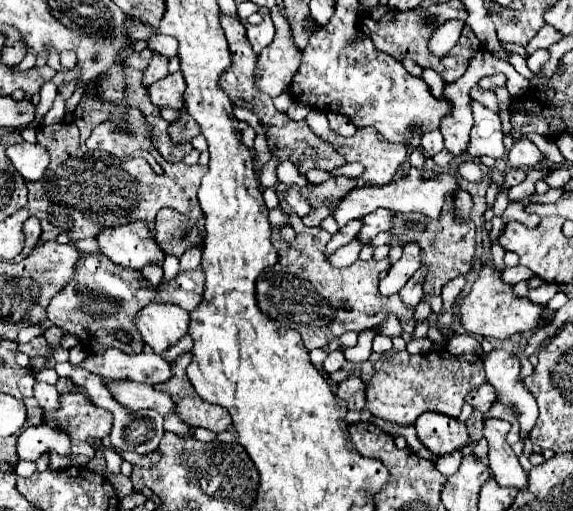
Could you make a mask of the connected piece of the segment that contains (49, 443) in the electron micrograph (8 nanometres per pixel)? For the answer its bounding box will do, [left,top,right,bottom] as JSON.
[18,424,90,466]

